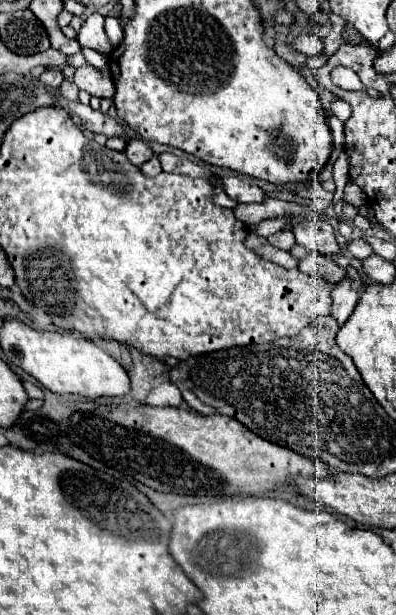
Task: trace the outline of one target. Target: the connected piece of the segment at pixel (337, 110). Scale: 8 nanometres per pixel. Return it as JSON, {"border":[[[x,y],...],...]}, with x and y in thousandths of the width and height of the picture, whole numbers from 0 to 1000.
{"border":[[[851,159],[851,163],[836,166],[836,182],[841,182],[846,189],[856,189],[861,195],[876,195],[876,192],[886,189],[881,169],[871,169],[871,163],[861,163],[861,159]]]}

